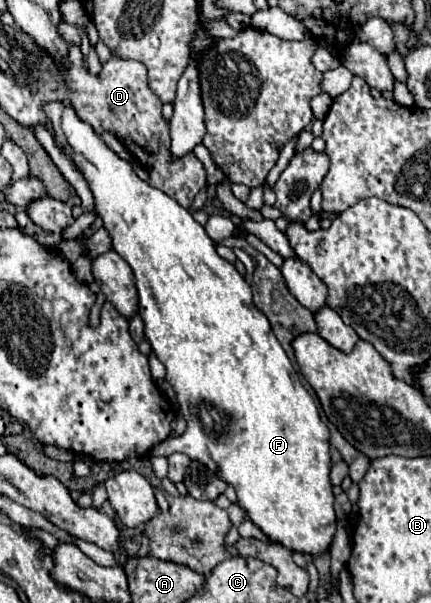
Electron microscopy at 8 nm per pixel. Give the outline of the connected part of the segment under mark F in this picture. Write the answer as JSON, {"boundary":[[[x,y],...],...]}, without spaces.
{"boundary":[[[48,103],[44,105],[46,115],[52,121],[54,127],[54,139],[56,143],[60,143],[64,147],[64,153],[74,161],[74,165],[80,169],[80,173],[86,177],[94,199],[96,199],[96,211],[98,215],[104,219],[104,227],[110,231],[112,235],[112,249],[132,267],[134,279],[136,279],[136,289],[138,289],[138,313],[144,321],[144,335],[152,345],[154,355],[160,359],[160,363],[166,367],[166,381],[174,387],[176,391],[176,403],[178,403],[178,413],[186,419],[188,429],[184,431],[184,435],[180,437],[168,437],[166,441],[162,441],[158,447],[152,449],[152,455],[164,455],[170,457],[172,453],[184,453],[190,459],[196,459],[200,463],[204,463],[208,469],[212,469],[222,481],[234,485],[236,493],[238,493],[238,505],[248,513],[248,517],[252,519],[252,523],[256,527],[260,527],[272,541],[294,549],[294,551],[304,551],[308,555],[318,555],[322,551],[326,551],[332,543],[332,537],[336,533],[336,515],[334,515],[334,495],[332,495],[332,485],[328,479],[330,473],[330,447],[328,447],[328,427],[322,423],[316,403],[310,397],[310,393],[304,389],[304,385],[300,383],[286,351],[282,349],[282,345],[278,343],[278,339],[274,337],[270,323],[266,321],[266,315],[262,311],[256,309],[256,305],[252,303],[252,289],[246,283],[246,279],[236,271],[236,267],[232,263],[228,263],[226,259],[222,259],[216,253],[216,245],[214,241],[208,237],[208,233],[204,231],[204,227],[200,223],[196,223],[190,215],[188,209],[180,207],[172,197],[168,197],[164,191],[148,185],[146,181],[138,179],[138,175],[132,171],[130,161],[120,159],[114,151],[110,151],[106,147],[106,143],[94,133],[94,129],[80,121],[74,113],[74,109],[66,109],[62,103]]]}

